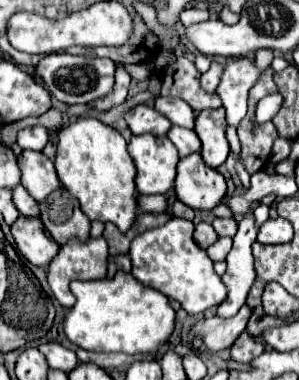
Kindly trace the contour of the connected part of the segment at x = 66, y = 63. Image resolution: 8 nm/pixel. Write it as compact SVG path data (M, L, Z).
M56 54L56 58L42 58L36 66L36 74L44 80L44 88L64 104L90 104L108 96L114 86L114 62L110 58Z

